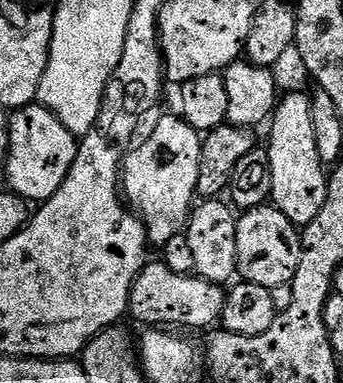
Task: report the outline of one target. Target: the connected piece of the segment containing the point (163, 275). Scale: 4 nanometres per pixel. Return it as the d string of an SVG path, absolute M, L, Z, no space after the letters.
M149 262L138 274L138 278L132 287L128 312L140 324L144 326L167 326L172 330L184 330L180 328L208 328L220 324L220 315L224 309L224 299L226 292L223 287L209 280L204 280L195 274L191 276L179 276L174 274L163 262Z

